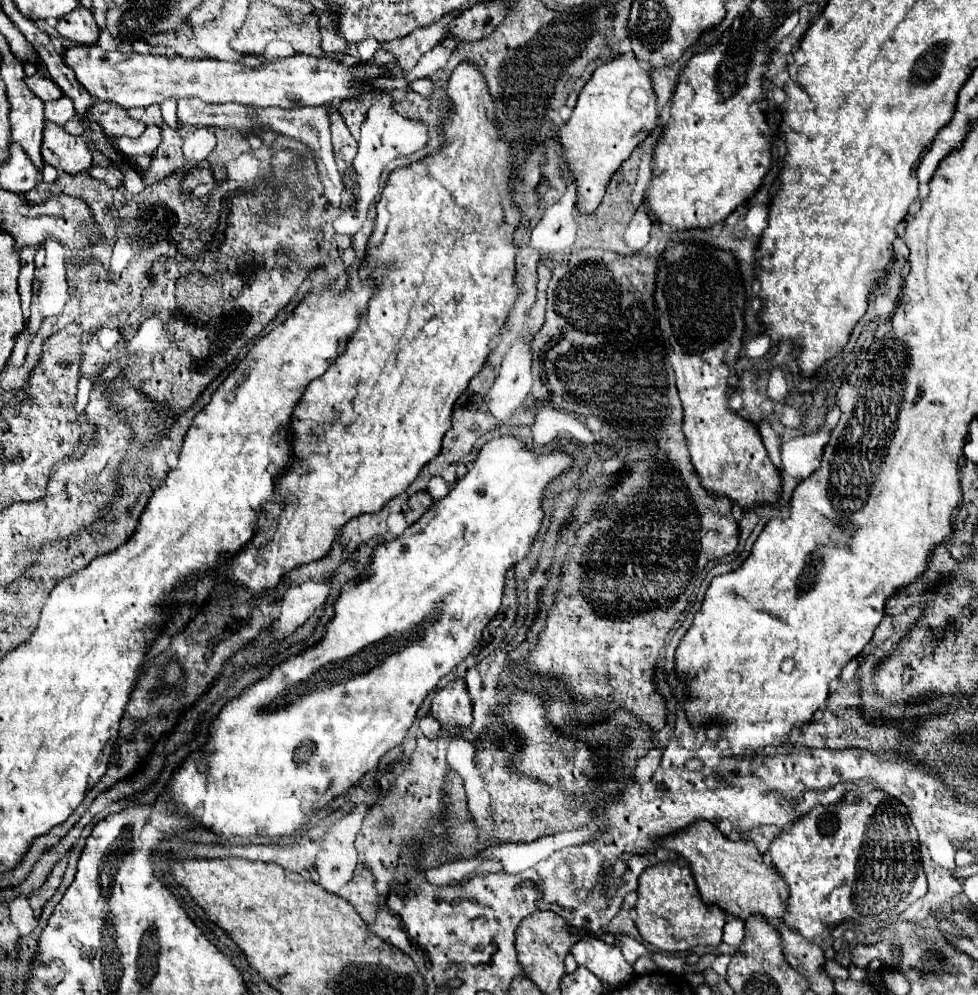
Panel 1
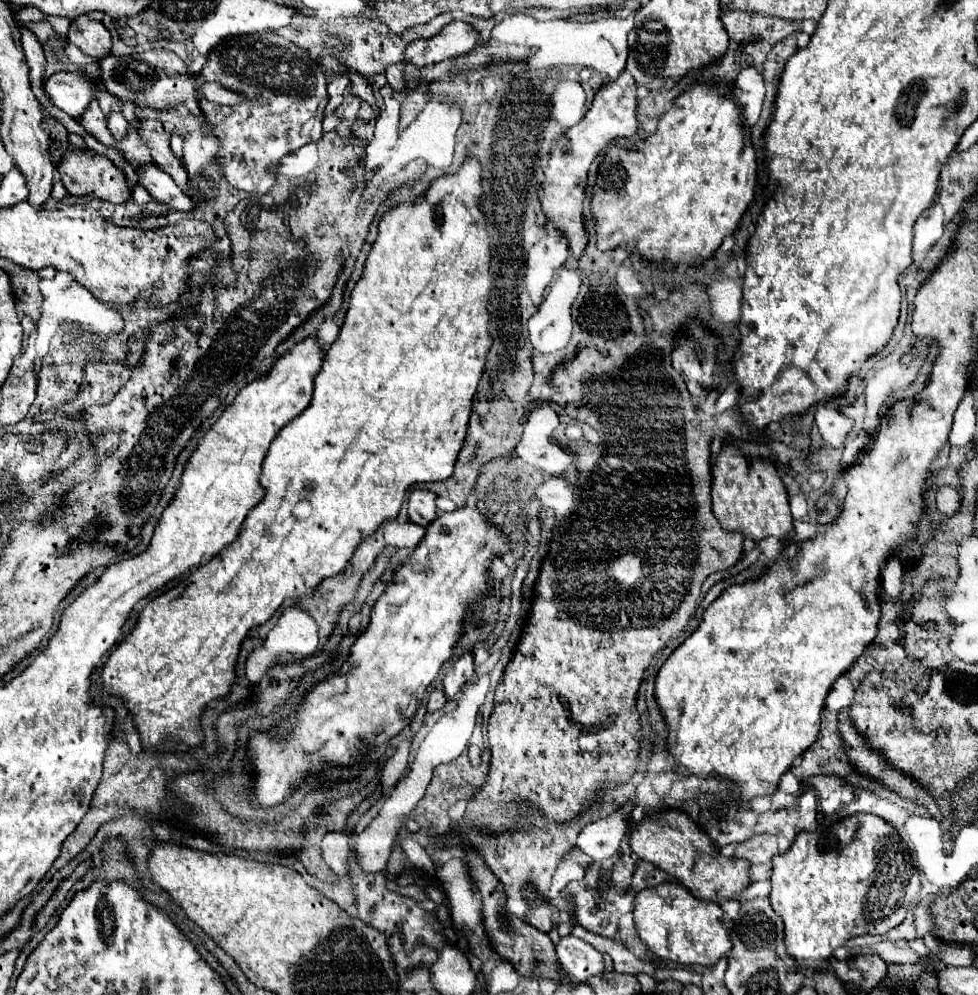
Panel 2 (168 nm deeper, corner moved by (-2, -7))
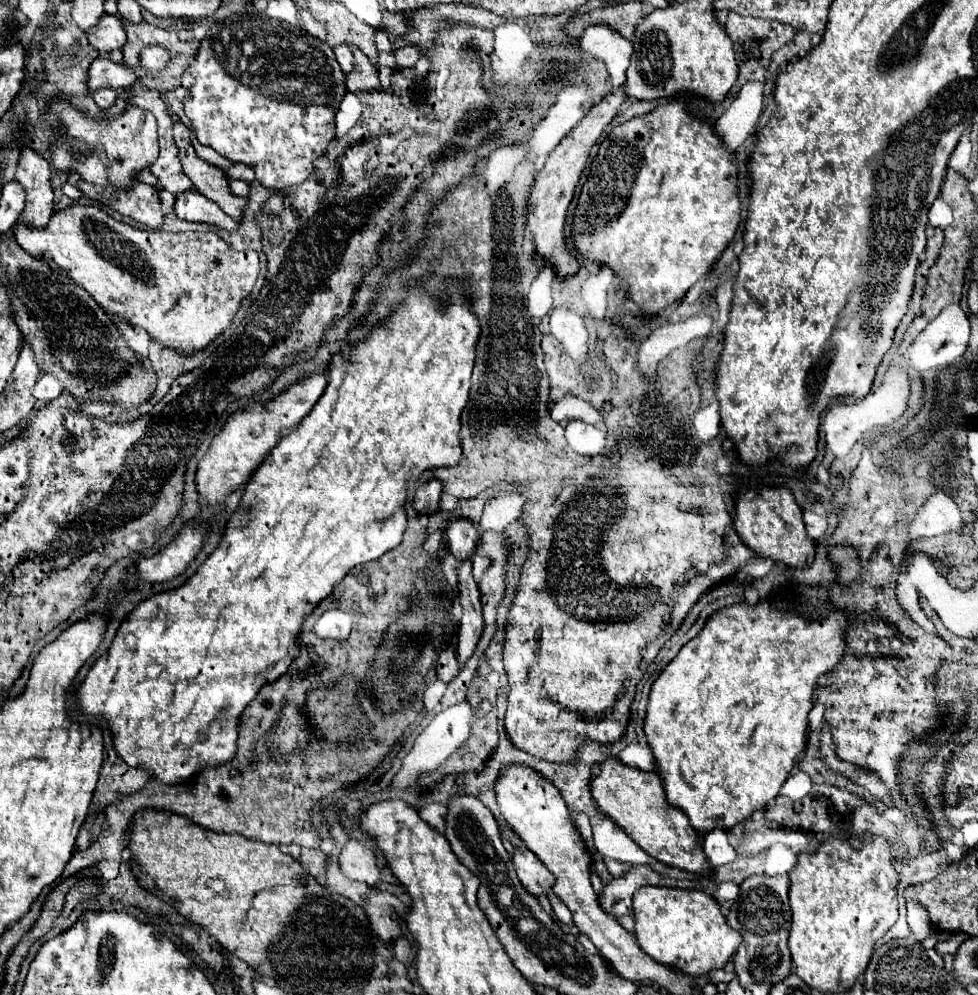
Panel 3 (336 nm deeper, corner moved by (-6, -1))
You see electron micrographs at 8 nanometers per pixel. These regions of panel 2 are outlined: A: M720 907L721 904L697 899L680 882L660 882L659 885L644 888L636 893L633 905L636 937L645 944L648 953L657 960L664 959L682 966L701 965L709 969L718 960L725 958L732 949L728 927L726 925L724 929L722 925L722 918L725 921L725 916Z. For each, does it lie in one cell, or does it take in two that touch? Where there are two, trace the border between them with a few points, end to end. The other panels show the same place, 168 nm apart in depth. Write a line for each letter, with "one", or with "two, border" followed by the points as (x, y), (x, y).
A: one

